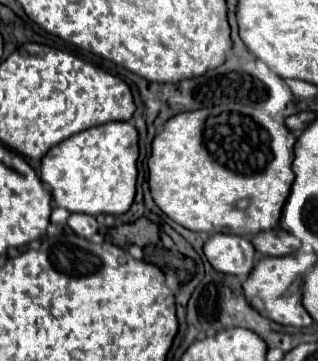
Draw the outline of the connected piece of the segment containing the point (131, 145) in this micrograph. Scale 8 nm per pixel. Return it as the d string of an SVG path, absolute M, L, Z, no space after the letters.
M111 121L105 125L97 125L93 129L85 129L59 145L51 147L49 153L41 161L41 181L53 195L57 207L65 207L71 213L87 213L87 215L121 215L129 211L135 199L137 185L137 159L139 159L139 133L131 121Z

